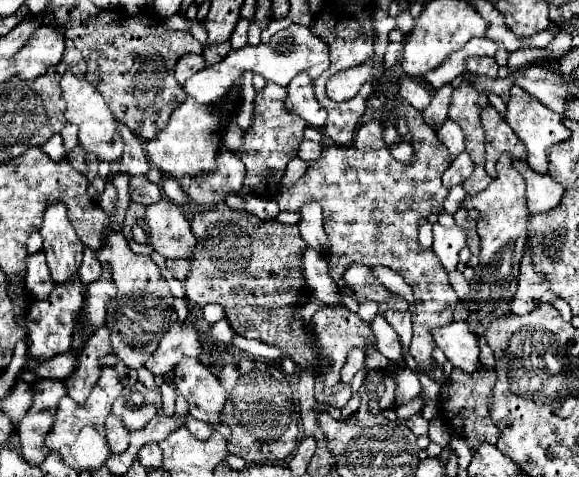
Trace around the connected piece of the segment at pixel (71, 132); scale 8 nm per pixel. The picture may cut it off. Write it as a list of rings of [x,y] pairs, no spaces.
[[[66,123],[64,129],[60,131],[60,135],[62,135],[62,139],[64,139],[64,149],[66,149],[66,153],[72,151],[72,149],[78,145],[78,127],[76,127],[76,125]]]

